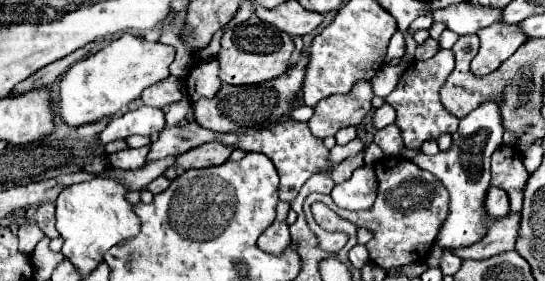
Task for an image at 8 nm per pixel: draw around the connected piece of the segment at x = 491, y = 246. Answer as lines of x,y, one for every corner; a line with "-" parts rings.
519,214
511,218
503,218
495,226
491,226
489,234
483,236
483,240
471,244
471,246
461,246
461,248
447,248
453,254
457,254
461,260
467,258
489,258
495,256
503,250
513,250
513,242
517,236
517,224
519,224

